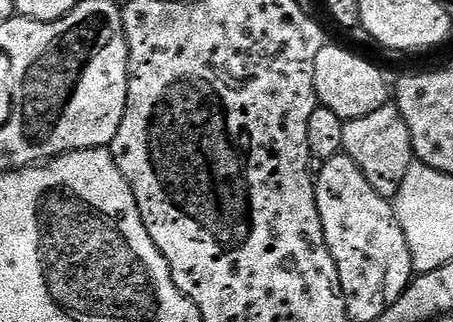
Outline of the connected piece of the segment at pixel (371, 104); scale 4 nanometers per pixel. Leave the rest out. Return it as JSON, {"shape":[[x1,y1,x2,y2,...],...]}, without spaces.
{"shape":[[326,44,322,52,318,52,318,60,314,60,314,88,317,103,343,120,370,116,370,112,390,102,390,82,388,86,383,72,374,63,367,62,362,55,344,46]]}

